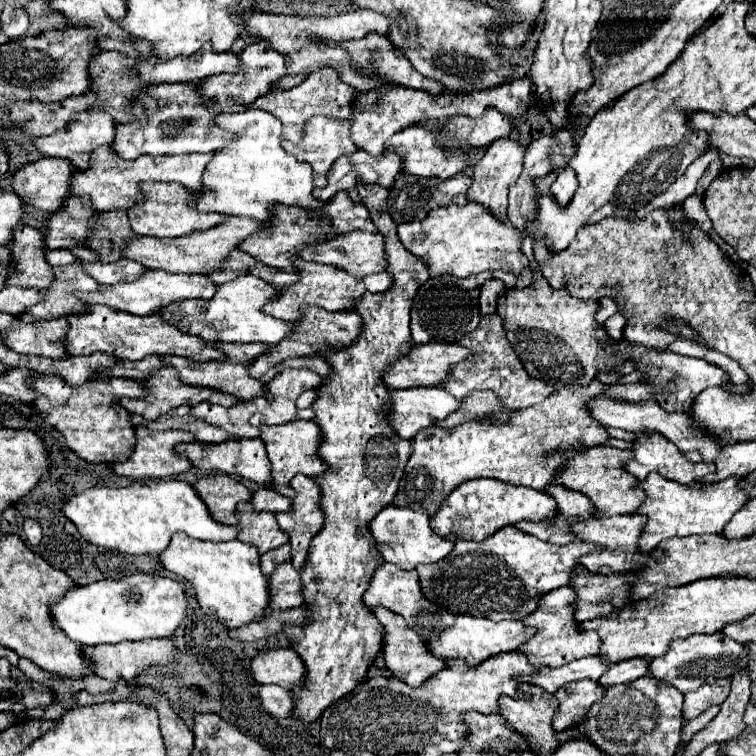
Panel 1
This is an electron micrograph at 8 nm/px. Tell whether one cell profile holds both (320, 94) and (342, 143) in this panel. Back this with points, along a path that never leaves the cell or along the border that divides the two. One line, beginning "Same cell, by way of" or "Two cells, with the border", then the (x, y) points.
Two cells, with the border (302, 130), (305, 126), (305, 123), (309, 119), (312, 119), (312, 116), (320, 115), (327, 116), (328, 118), (333, 119), (350, 119)

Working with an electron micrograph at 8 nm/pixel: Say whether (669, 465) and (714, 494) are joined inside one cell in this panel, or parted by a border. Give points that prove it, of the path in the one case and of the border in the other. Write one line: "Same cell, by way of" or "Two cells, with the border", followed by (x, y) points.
Two cells, with the border (640, 481), (645, 480), (652, 472), (657, 472), (660, 476), (675, 480), (684, 486), (704, 486), (706, 483)

